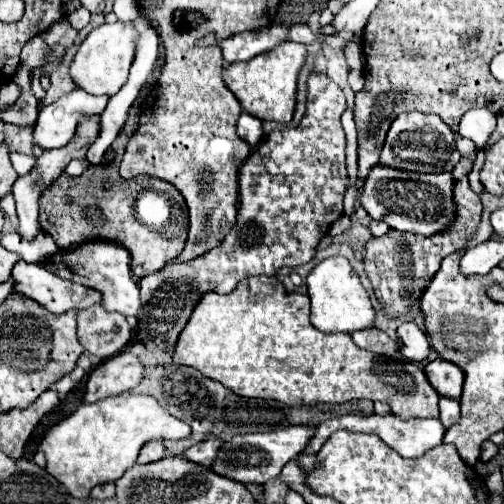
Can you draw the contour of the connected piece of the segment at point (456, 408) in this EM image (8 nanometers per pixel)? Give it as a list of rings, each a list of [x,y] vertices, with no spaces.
[[[440,398],[440,422],[450,428],[460,418],[460,404],[450,398]]]

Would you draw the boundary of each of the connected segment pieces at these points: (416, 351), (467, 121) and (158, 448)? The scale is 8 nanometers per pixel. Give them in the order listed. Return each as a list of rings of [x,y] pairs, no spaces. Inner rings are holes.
[[[406,320],[398,326],[396,330],[398,334],[398,348],[400,348],[400,354],[410,360],[410,362],[422,362],[428,358],[430,354],[430,342],[426,338],[426,334],[412,322],[412,320]]]
[[[476,108],[462,116],[458,134],[464,138],[470,138],[478,150],[484,150],[494,128],[496,128],[496,114],[492,114],[486,108]]]
[[[152,440],[152,442],[146,442],[138,454],[138,462],[140,464],[148,464],[148,462],[156,462],[160,458],[164,458],[166,454],[166,448],[160,440]]]

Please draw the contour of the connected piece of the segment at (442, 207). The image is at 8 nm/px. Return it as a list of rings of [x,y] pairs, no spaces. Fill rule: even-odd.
[[[376,164],[368,172],[368,178],[364,180],[360,204],[370,214],[372,220],[382,220],[386,216],[386,224],[390,228],[396,228],[400,232],[416,232],[422,236],[430,236],[444,230],[454,220],[452,190],[454,190],[454,178],[450,172],[408,174],[402,170],[392,170],[390,166]]]

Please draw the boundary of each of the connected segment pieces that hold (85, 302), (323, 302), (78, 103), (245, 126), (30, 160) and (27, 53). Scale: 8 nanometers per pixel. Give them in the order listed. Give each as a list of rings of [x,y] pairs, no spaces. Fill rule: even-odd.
[[[20,258],[20,262],[16,262],[16,266],[12,268],[12,278],[14,278],[14,292],[30,298],[34,302],[38,302],[40,306],[48,308],[52,314],[64,314],[68,310],[82,310],[82,308],[90,308],[92,304],[98,304],[102,298],[96,290],[92,288],[84,288],[72,280],[62,280],[56,274],[52,274],[48,268],[44,268],[42,264],[28,264]]]
[[[330,256],[314,266],[314,270],[306,278],[308,296],[312,300],[310,322],[320,332],[346,332],[352,334],[356,330],[364,330],[374,326],[374,308],[366,290],[360,284],[360,278],[352,270],[350,262],[344,256]]]
[[[80,88],[64,94],[60,100],[40,110],[32,132],[32,146],[40,146],[42,150],[66,146],[74,136],[78,120],[82,116],[102,114],[106,104],[108,96],[92,96]]]
[[[242,112],[240,120],[238,120],[238,136],[242,140],[246,140],[250,144],[250,148],[254,148],[262,140],[262,120]]]
[[[17,152],[10,153],[10,160],[18,174],[18,177],[28,173],[35,164],[34,156],[27,156]]]
[[[36,36],[32,38],[24,48],[22,48],[22,54],[20,54],[20,60],[22,60],[22,66],[28,66],[30,70],[32,68],[42,68],[50,58],[50,48],[48,44],[44,42],[42,36]]]

